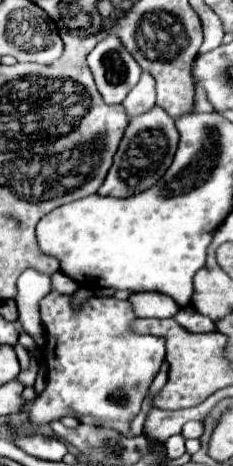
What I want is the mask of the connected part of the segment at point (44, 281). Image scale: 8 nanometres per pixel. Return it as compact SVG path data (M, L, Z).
M28 268L22 272L22 280L18 282L18 294L16 294L16 306L22 312L22 324L30 325L30 332L35 337L43 337L43 327L38 312L40 300L52 290L50 276L42 274L34 268Z

